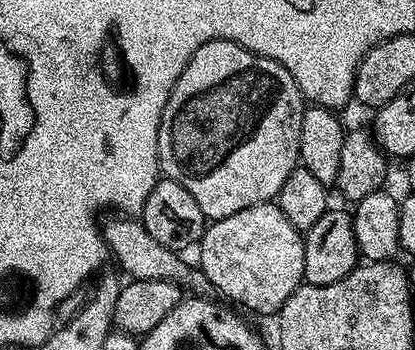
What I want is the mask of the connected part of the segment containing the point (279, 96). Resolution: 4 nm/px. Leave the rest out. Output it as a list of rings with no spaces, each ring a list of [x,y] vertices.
[[[227,40],[208,42],[204,46],[200,46],[200,50],[196,50],[196,54],[192,54],[192,58],[187,62],[180,78],[174,83],[172,94],[162,111],[160,130],[158,131],[158,167],[161,175],[167,180],[175,180],[180,186],[184,186],[195,198],[205,219],[210,222],[220,218],[228,218],[228,214],[236,214],[248,206],[273,201],[278,195],[280,186],[284,186],[284,181],[288,179],[288,174],[292,174],[292,170],[299,167],[300,122],[303,111],[302,91],[296,86],[292,74],[288,74],[288,70],[284,70],[284,66],[280,66],[263,56],[257,56],[255,52],[249,52],[247,48],[236,42],[228,42]]]

